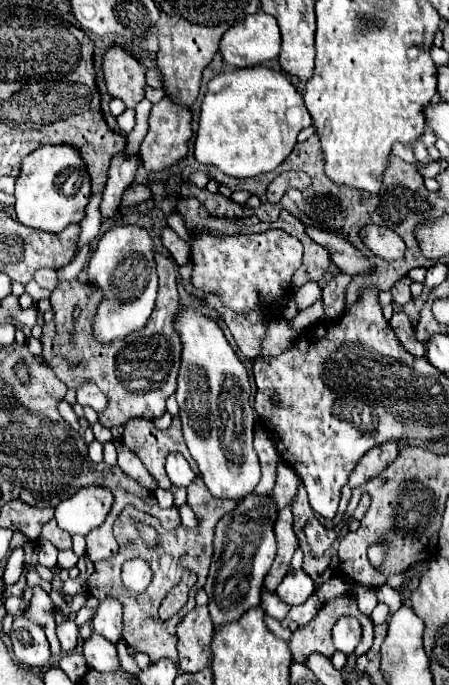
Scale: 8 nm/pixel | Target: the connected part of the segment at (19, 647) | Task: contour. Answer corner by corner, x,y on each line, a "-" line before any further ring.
16,618
10,630
10,640
18,662
26,666
46,666
50,660
50,646
44,628
26,620

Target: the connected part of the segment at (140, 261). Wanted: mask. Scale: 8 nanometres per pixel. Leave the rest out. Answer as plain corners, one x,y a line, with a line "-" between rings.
120,224
110,228
100,238
98,248
88,262
88,278
106,294
92,322
94,336
98,338
98,342
106,344
116,338
124,338
134,330
140,330
152,314
158,290
154,242
150,234
136,224

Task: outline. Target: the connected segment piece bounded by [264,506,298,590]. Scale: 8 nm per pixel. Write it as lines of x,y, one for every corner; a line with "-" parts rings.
286,506
284,510
278,512
274,534
276,534
278,550
276,550
274,564
272,564
270,572
266,574
266,580
264,580
268,590
276,590
276,586
282,582
282,578
290,570
290,560
292,560
294,548
298,546
298,540
296,540
296,534
294,534
294,516
292,516
290,506

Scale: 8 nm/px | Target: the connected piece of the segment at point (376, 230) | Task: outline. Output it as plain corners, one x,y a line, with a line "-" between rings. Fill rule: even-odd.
370,224
362,230
362,240
364,244
378,256
386,258
386,260
398,260
404,256
404,242
398,234
394,234
390,228
384,228
384,226
376,226
376,224

